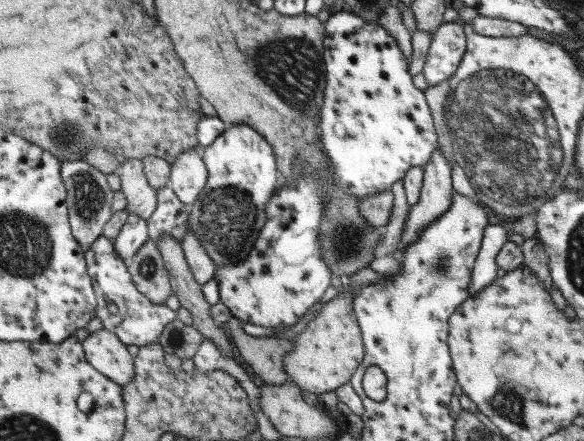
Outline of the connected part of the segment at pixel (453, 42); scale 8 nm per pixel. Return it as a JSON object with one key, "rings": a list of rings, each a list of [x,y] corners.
{"rings":[[[451,21],[439,26],[433,35],[427,63],[422,71],[431,88],[453,77],[467,48],[464,25]]]}

